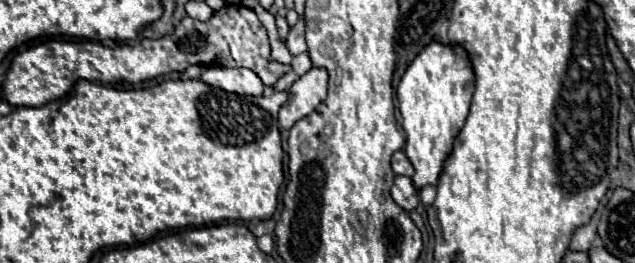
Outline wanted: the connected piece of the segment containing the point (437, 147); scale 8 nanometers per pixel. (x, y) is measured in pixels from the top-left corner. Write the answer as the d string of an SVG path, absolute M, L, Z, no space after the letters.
M435 39L429 41L419 51L419 55L411 61L405 75L401 77L399 87L397 87L397 101L399 101L399 111L401 111L401 127L407 137L405 155L415 167L415 175L413 175L415 187L421 189L425 185L437 183L437 173L441 173L441 161L445 161L445 153L449 153L449 145L453 145L453 137L461 131L461 125L465 123L465 117L469 115L473 89L475 89L475 75L469 61L469 53L461 45L441 43Z

